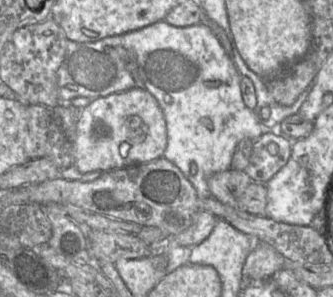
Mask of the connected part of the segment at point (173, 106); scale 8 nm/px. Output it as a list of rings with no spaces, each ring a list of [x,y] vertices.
[[[162,20],[142,29],[125,33],[123,35],[107,37],[96,42],[78,43],[68,40],[66,54],[57,72],[57,84],[60,103],[70,103],[76,107],[85,108],[92,102],[92,98],[105,97],[113,93],[140,88],[148,91],[158,102],[165,118],[167,128],[167,146],[163,157],[174,163],[195,188],[200,199],[208,198],[211,195],[208,187],[208,179],[215,173],[229,170],[231,168],[233,155],[237,144],[245,138],[257,140],[269,129],[260,121],[254,110],[249,109],[242,98],[241,75],[235,67],[232,59],[226,53],[219,40],[212,30],[203,23],[186,27],[175,27]]]

